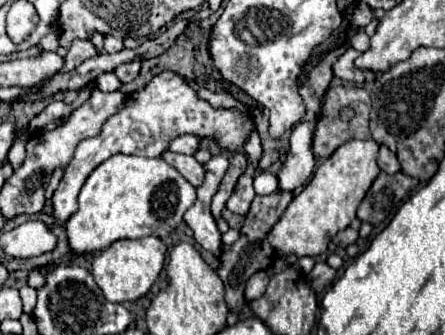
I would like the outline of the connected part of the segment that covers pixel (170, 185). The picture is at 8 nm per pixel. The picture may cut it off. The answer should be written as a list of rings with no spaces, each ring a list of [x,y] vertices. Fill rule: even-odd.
[[[114,154],[106,162],[102,162],[84,182],[80,196],[78,196],[78,210],[66,222],[66,234],[72,252],[98,252],[106,250],[116,240],[124,238],[142,238],[142,236],[166,236],[170,234],[180,222],[188,206],[196,202],[196,188],[170,164],[162,158],[144,158],[144,156],[124,156]]]

